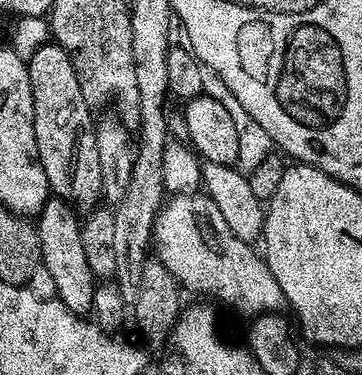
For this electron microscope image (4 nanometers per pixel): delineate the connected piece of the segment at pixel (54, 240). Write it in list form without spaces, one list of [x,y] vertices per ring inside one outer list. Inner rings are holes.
[[[52,196],[40,209],[34,225],[40,241],[40,261],[46,268],[46,272],[50,272],[50,277],[54,279],[56,298],[66,308],[70,308],[70,312],[84,316],[91,311],[94,304],[94,292],[98,280],[90,272],[90,264],[82,248],[81,219],[78,214],[76,218],[76,214],[77,211],[69,202]]]

